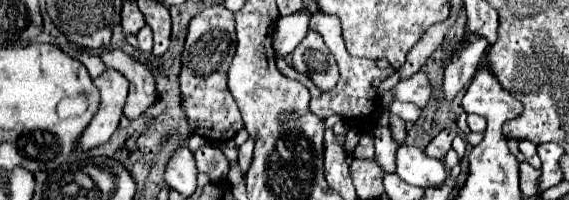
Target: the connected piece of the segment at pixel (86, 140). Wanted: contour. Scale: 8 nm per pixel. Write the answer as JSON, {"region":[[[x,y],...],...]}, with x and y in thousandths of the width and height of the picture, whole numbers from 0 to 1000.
{"region":[[[188,345],[163,415],[178,465],[178,525],[153,655],[146,655],[146,695],[139,695],[135,755],[153,755],[192,705],[192,685],[209,635],[209,595],[216,585],[216,525],[227,465],[223,395],[202,345]]]}

